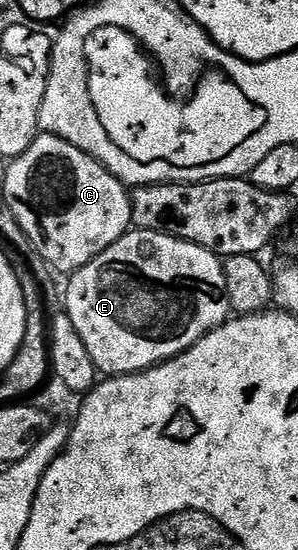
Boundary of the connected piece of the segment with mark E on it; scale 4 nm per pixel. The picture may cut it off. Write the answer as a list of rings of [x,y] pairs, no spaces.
[[[131,229],[125,235],[121,235],[111,247],[104,249],[104,253],[100,253],[95,259],[88,261],[88,265],[84,265],[79,271],[69,276],[70,284],[66,287],[64,313],[70,318],[72,325],[76,325],[76,333],[80,333],[84,345],[88,345],[88,353],[92,357],[94,366],[103,376],[135,375],[138,371],[147,371],[149,367],[157,367],[158,364],[184,353],[189,347],[196,345],[196,341],[200,341],[210,331],[216,330],[231,318],[232,312],[230,303],[226,299],[226,282],[222,265],[223,260],[219,256],[213,255],[208,249],[195,243],[177,239],[174,235]]]

